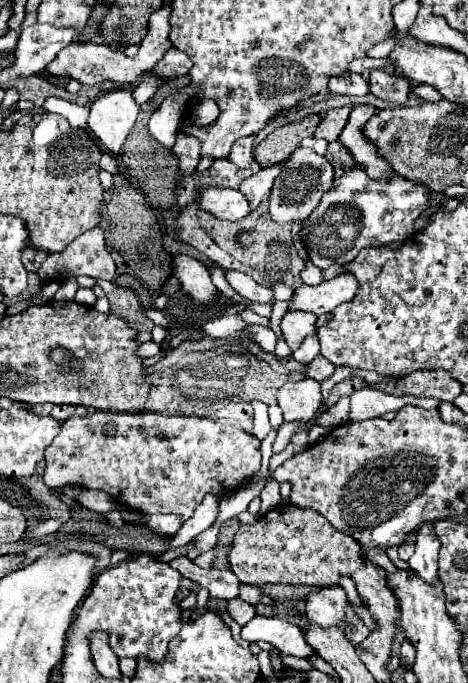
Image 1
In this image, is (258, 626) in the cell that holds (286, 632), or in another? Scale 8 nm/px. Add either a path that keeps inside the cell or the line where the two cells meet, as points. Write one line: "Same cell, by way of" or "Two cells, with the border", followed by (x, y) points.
Same cell, by way of (272, 629)

